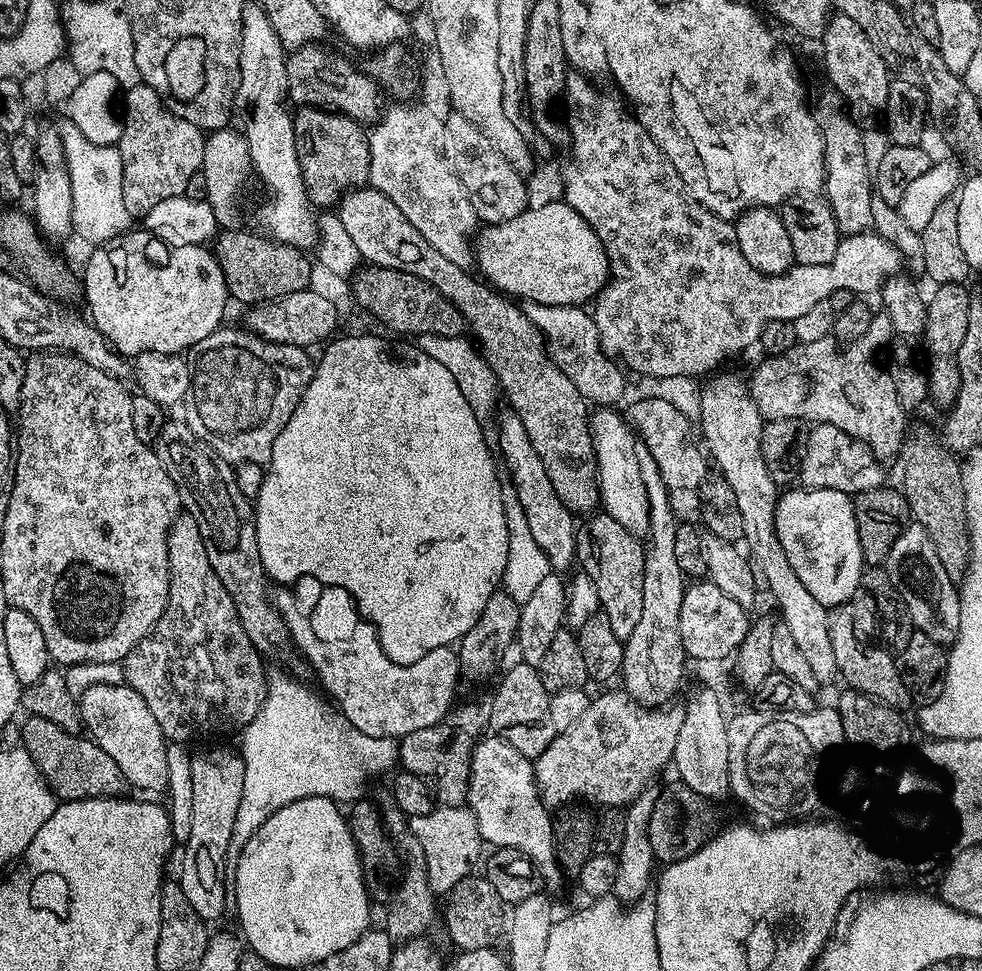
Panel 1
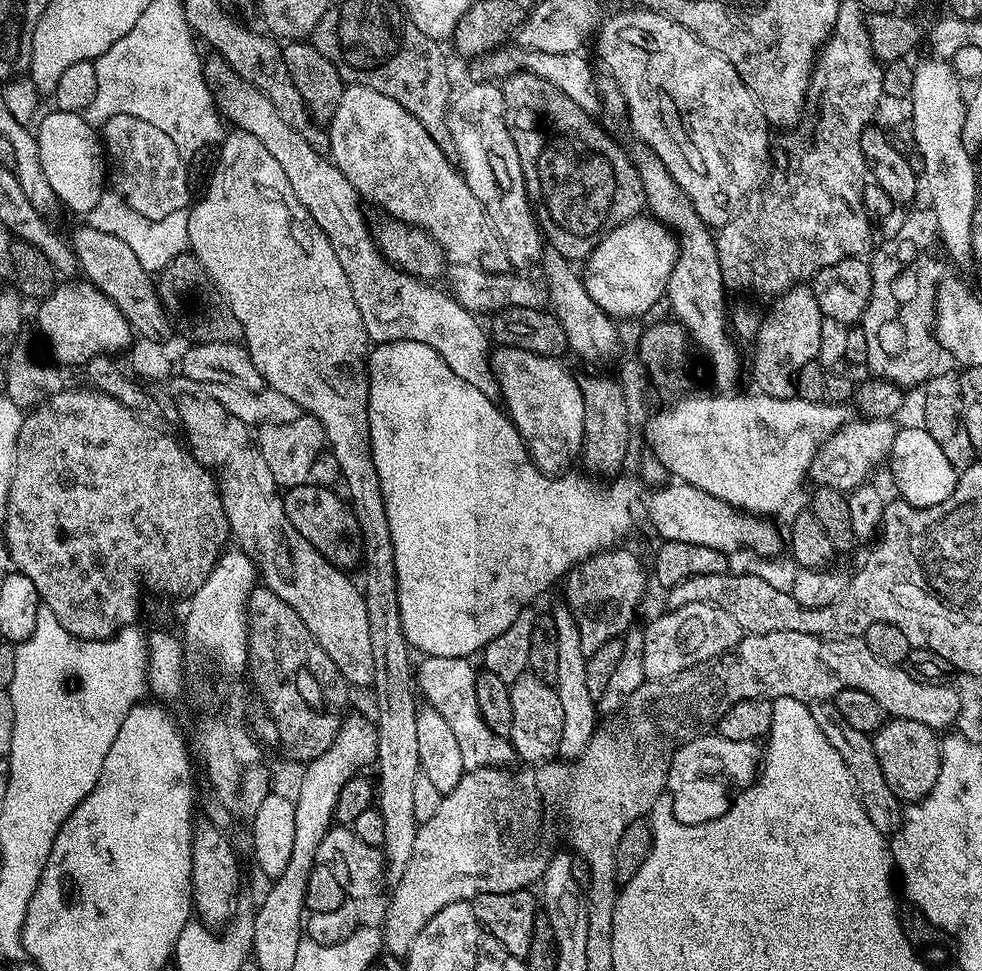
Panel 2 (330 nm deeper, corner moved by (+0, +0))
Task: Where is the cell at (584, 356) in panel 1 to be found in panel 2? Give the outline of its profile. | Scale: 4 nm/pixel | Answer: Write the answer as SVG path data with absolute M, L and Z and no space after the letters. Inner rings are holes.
M350 84L345 87L342 98L338 102L338 110L334 110L332 119L327 121L328 134L327 155L343 176L354 186L357 196L377 204L385 213L385 217L400 220L413 228L427 232L444 250L445 257L452 264L465 264L481 268L487 272L507 272L510 265L506 258L506 250L502 246L502 238L498 238L490 218L487 216L482 202L470 190L470 186L455 163L451 164L449 153L444 152L426 134L426 126L406 110L406 106L398 106L394 98L386 98L386 94L378 94L378 90L370 90L370 86Z

